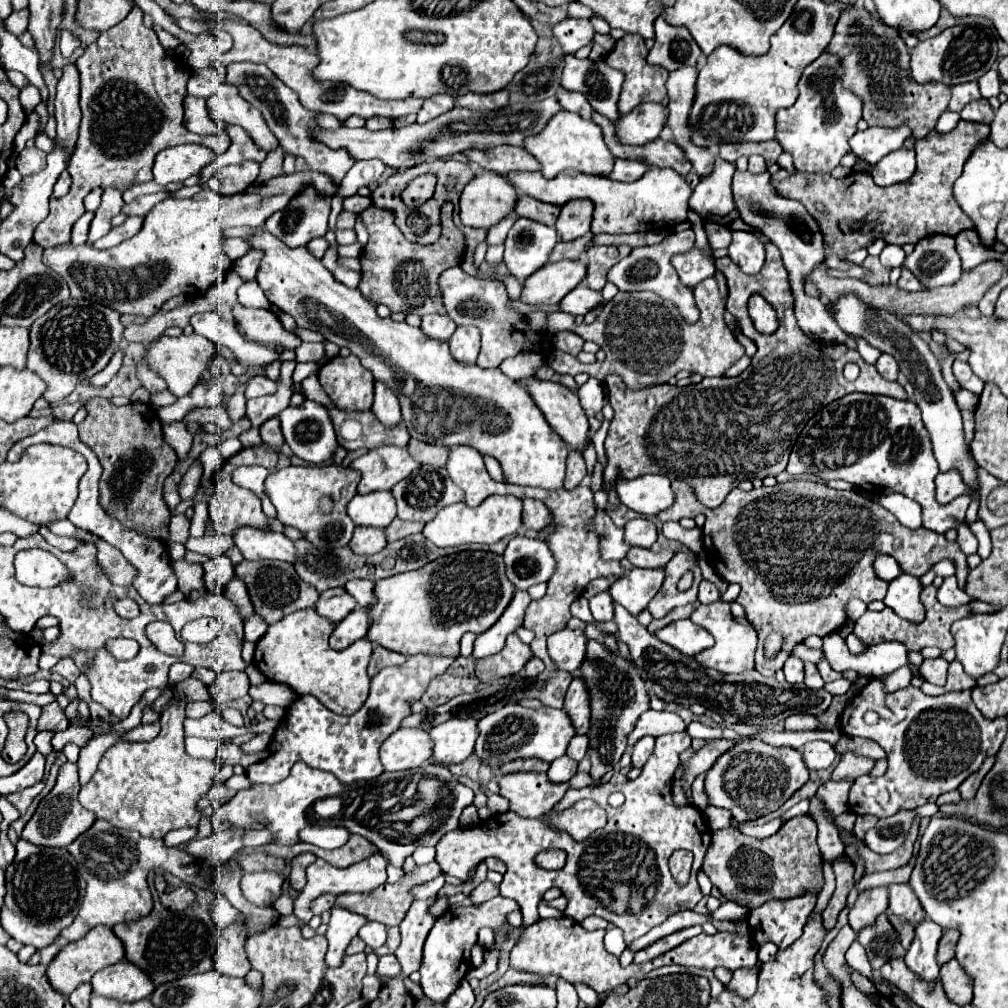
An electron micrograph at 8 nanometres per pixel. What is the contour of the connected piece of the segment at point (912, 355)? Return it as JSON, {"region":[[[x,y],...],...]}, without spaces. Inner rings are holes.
{"region":[[[844,294],[836,304],[836,322],[840,324],[840,328],[846,334],[856,334],[866,338],[872,346],[876,346],[880,352],[888,352],[898,360],[900,370],[906,374],[906,378],[910,378],[910,384],[914,386],[914,400],[918,402],[920,410],[922,410],[922,420],[924,426],[930,434],[932,446],[934,446],[934,456],[940,464],[940,470],[946,472],[950,468],[958,468],[962,472],[962,478],[968,486],[972,486],[974,490],[978,490],[976,486],[976,472],[974,472],[974,462],[970,460],[970,454],[966,450],[966,442],[964,442],[964,432],[962,432],[962,414],[956,406],[956,400],[950,392],[950,388],[946,386],[942,372],[940,372],[940,364],[936,360],[936,356],[930,352],[928,344],[924,340],[920,340],[906,322],[894,318],[892,314],[884,312],[884,310],[874,310],[864,306],[856,296],[852,294]]]}

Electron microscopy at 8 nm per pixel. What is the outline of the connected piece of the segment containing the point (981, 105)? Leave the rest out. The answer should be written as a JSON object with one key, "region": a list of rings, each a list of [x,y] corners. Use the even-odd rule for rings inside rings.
{"region":[[[980,98],[980,102],[970,102],[968,106],[964,106],[964,110],[960,112],[962,120],[970,120],[970,122],[986,122],[990,124],[994,118],[994,110],[988,104],[988,100]]]}

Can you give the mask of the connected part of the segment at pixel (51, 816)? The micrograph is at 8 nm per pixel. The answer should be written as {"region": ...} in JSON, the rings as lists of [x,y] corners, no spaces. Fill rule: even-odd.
{"region":[[[66,762],[62,768],[60,768],[60,774],[58,774],[58,780],[56,780],[56,786],[52,788],[52,792],[38,804],[34,816],[30,818],[30,822],[26,824],[24,832],[22,832],[22,838],[32,842],[32,844],[40,844],[40,846],[58,846],[58,848],[64,848],[68,844],[72,844],[82,832],[86,832],[96,816],[92,812],[88,812],[86,808],[80,806],[78,802],[78,792],[80,792],[80,784],[78,784],[78,766],[76,764],[70,764]]]}

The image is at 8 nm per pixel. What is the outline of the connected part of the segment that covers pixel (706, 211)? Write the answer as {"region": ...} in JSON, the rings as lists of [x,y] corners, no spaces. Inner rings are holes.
{"region":[[[716,154],[712,174],[700,178],[700,184],[694,188],[690,196],[690,208],[696,210],[702,218],[710,214],[718,214],[718,216],[730,214],[734,210],[734,198],[732,198],[734,172],[736,166],[724,162],[720,154]]]}

